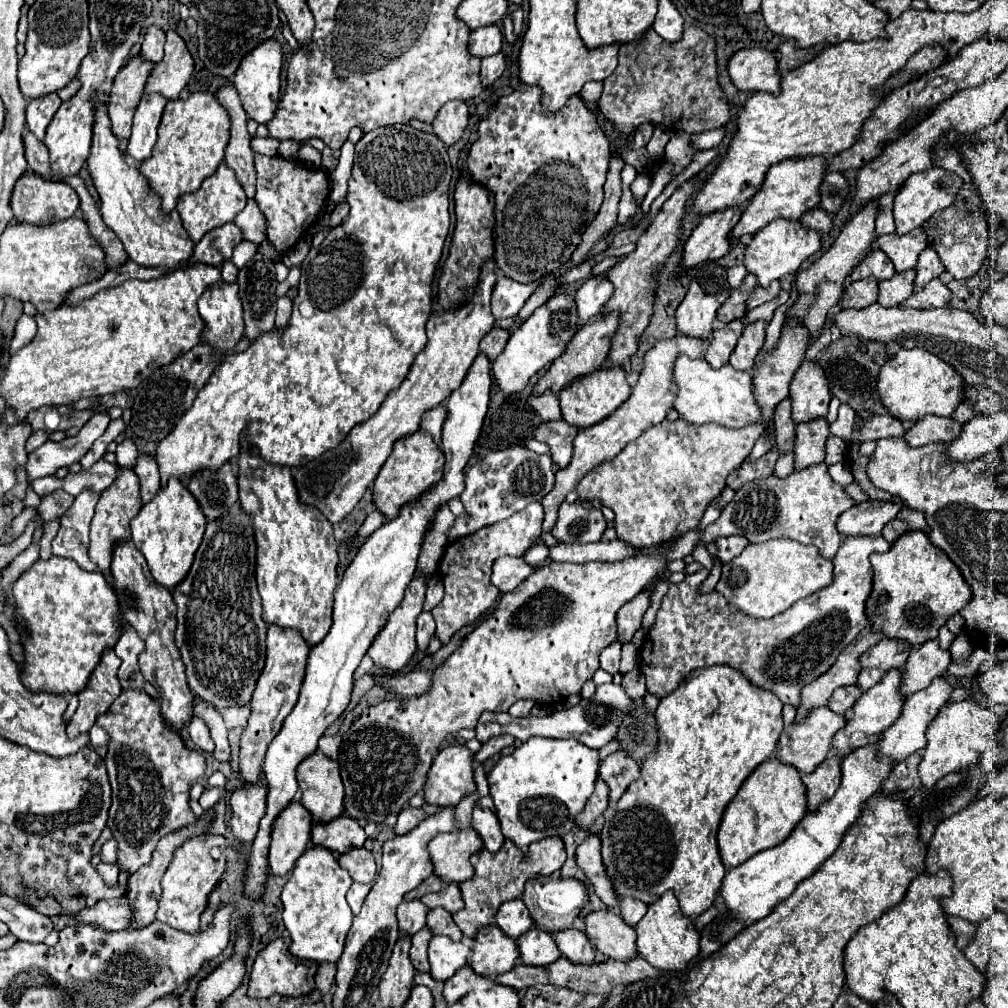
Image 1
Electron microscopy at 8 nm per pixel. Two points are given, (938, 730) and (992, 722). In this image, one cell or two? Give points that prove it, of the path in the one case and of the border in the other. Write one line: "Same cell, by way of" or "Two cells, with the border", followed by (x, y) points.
Same cell, by way of (968, 722)

